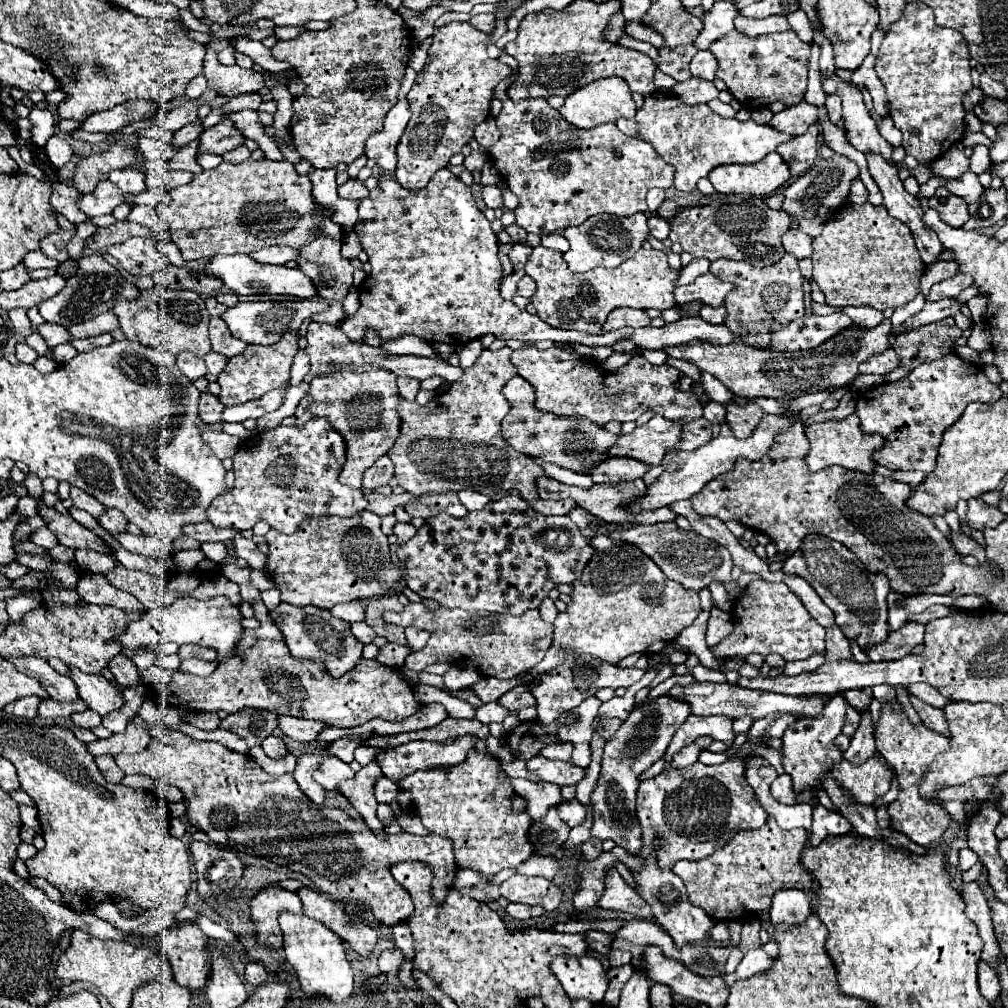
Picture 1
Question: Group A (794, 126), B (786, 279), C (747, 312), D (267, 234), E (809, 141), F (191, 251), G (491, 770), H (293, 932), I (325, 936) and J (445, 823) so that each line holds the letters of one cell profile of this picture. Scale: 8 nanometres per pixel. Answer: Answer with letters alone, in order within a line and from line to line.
A
B C
D F
E
G J
H I

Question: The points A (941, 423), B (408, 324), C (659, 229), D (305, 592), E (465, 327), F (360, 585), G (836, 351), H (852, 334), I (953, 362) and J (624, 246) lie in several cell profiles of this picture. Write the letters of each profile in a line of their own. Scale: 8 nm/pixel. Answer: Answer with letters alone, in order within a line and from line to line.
A I
B E
C
D F
G H
J

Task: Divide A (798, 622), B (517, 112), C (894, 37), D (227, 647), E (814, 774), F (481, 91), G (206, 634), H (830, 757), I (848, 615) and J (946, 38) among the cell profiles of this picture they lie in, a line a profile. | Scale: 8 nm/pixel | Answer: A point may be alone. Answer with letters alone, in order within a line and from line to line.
A
B
C J
D G
E H
F
I

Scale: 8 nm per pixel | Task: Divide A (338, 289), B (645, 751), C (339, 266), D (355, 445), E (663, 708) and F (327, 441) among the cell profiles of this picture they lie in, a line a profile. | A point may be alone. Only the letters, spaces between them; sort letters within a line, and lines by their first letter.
A C
B E
D
F

